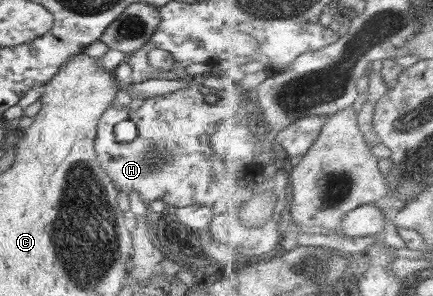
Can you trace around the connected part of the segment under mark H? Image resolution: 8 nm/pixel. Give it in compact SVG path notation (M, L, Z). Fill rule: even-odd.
M190 81L189 87L175 92L146 98L137 110L131 110L130 106L115 108L111 103L100 117L96 129L94 146L98 165L111 178L119 192L137 191L145 203L161 199L171 209L190 205L207 206L212 209L217 218L226 217L230 211L238 212L238 199L246 192L249 184L239 183L239 181L250 179L250 177L241 177L241 172L237 167L229 169L219 159L210 144L210 136L216 131L218 124L222 120L231 122L235 119L235 101L229 101L229 105L221 105L221 97L211 88L197 81ZM125 120L133 121L138 131L135 141L128 144L117 141L114 136L115 125Z

